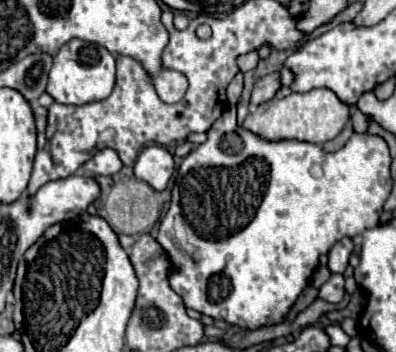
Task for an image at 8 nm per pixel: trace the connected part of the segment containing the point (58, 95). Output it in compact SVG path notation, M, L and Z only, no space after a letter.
M71 39L53 57L53 67L49 71L49 81L45 91L65 105L87 105L93 101L107 99L115 87L115 57L97 43L87 43L83 39Z

